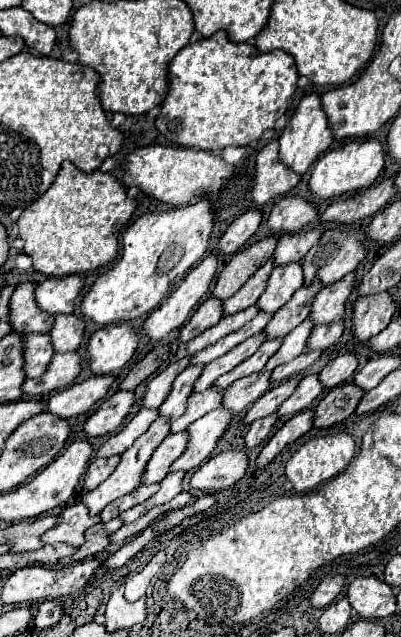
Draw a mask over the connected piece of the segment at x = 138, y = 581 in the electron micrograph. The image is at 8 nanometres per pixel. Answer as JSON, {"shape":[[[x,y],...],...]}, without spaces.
{"shape":[[[157,553],[150,559],[150,563],[148,563],[142,571],[138,571],[136,575],[132,575],[132,577],[126,581],[126,599],[128,599],[128,601],[136,601],[136,599],[144,597],[150,579],[158,573],[158,569],[162,567],[164,561],[166,561],[166,555],[164,555],[164,553]]]}

